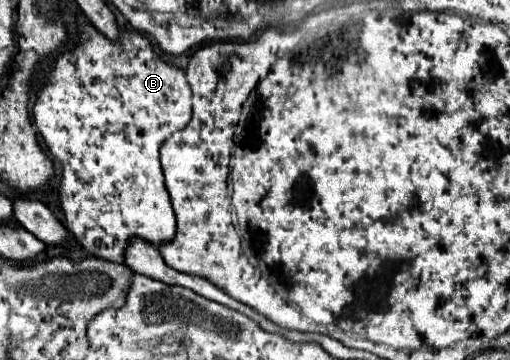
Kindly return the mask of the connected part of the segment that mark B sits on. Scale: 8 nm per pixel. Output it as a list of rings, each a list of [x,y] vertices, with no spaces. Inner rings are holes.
[[[79,17],[79,33],[81,33],[81,43],[71,49],[69,53],[61,53],[55,63],[53,69],[47,77],[47,87],[43,87],[43,91],[39,93],[39,101],[33,107],[33,123],[39,129],[39,133],[43,135],[49,151],[61,161],[63,173],[61,173],[61,185],[59,185],[59,201],[67,219],[67,229],[73,233],[73,237],[93,255],[99,259],[107,259],[113,263],[125,263],[125,251],[131,245],[131,239],[139,237],[147,243],[151,243],[153,247],[159,249],[159,245],[167,245],[173,241],[175,233],[177,233],[177,225],[175,225],[175,215],[171,209],[171,201],[169,201],[169,193],[165,189],[163,183],[163,171],[159,165],[159,149],[163,145],[163,141],[167,137],[171,137],[173,133],[181,131],[189,119],[191,119],[191,89],[185,81],[185,73],[177,67],[167,65],[165,61],[161,61],[161,57],[155,55],[151,43],[135,31],[121,31],[121,39],[119,43],[109,41],[107,37],[103,37],[85,17]]]

